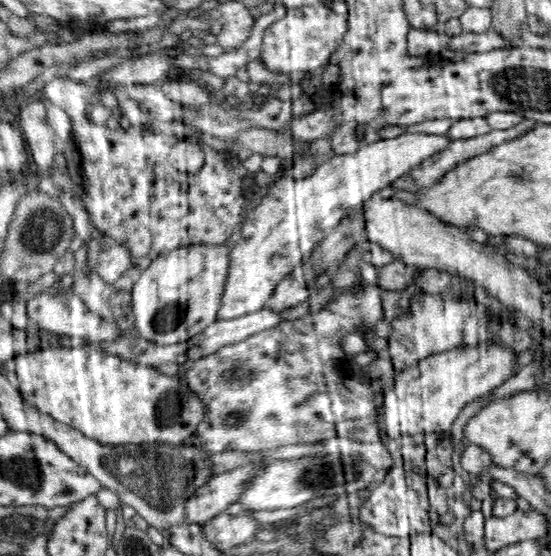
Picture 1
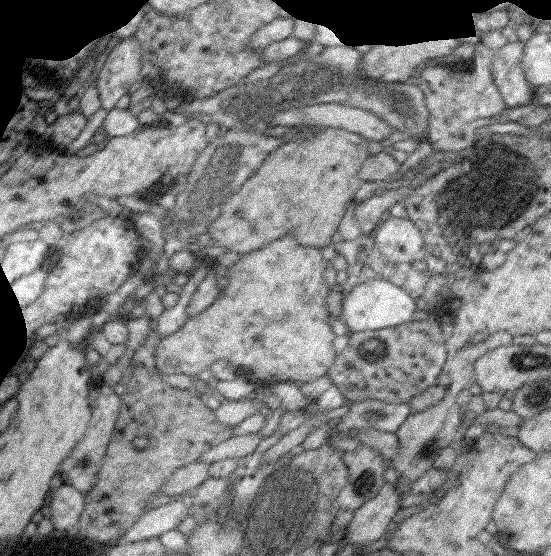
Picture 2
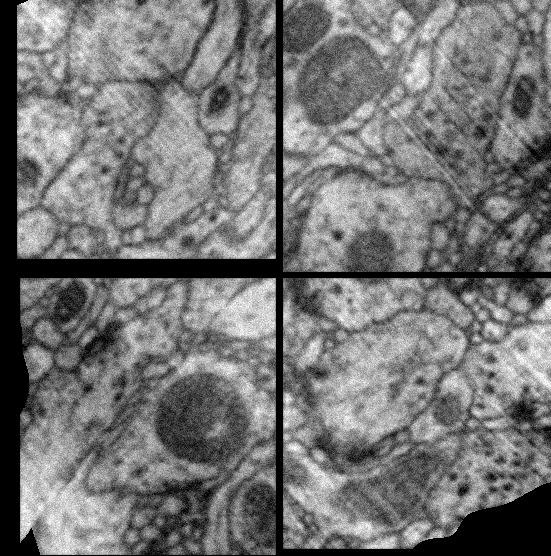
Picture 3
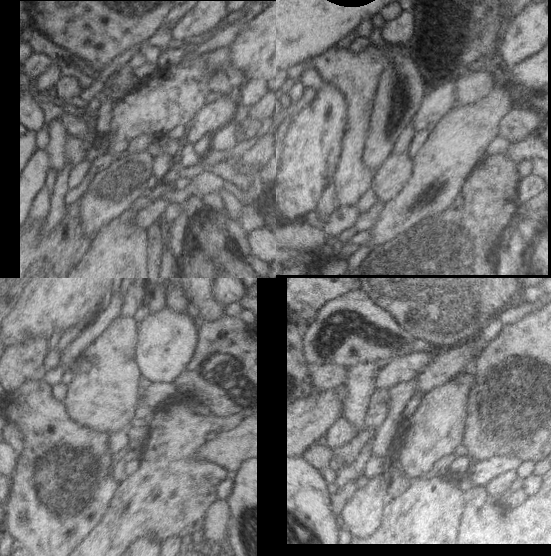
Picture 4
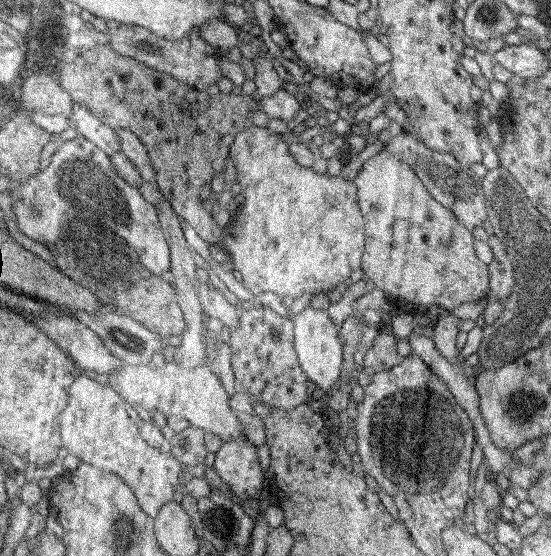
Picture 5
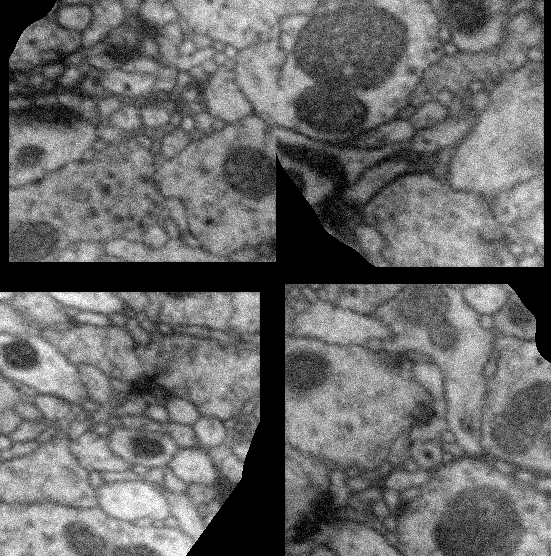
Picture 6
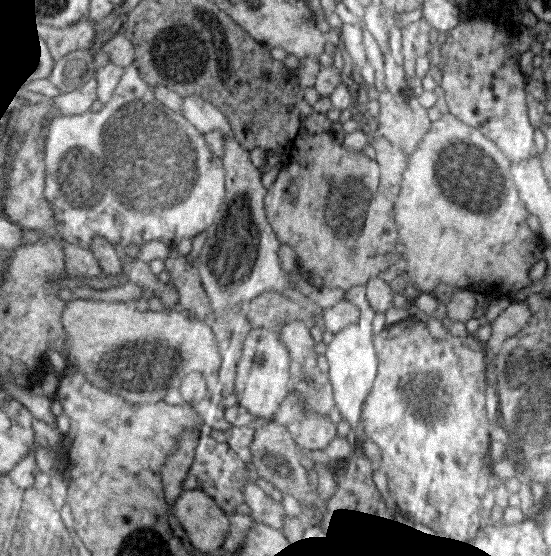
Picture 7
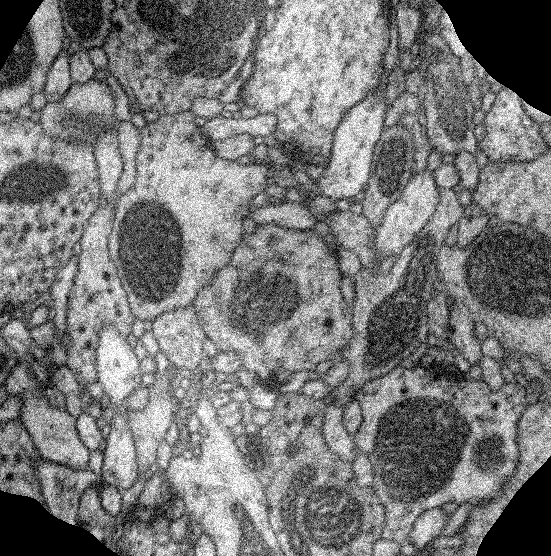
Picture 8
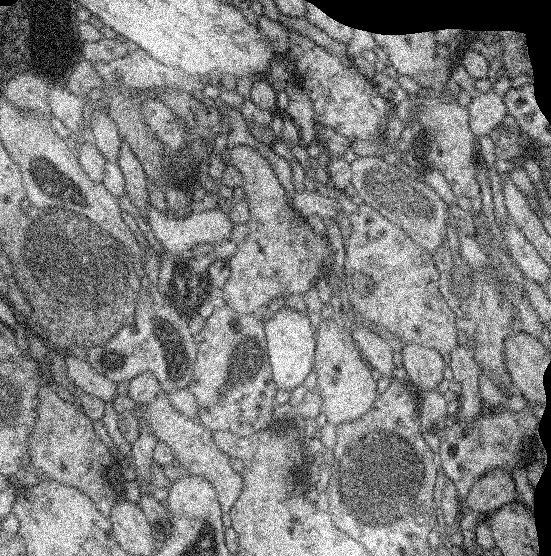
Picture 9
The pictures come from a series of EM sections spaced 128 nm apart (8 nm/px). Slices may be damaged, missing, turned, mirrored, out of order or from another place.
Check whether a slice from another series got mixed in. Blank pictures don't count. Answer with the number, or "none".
1

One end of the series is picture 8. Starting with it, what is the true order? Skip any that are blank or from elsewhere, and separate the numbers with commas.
8, 7, 6, 3, 5, 2, 9, 4

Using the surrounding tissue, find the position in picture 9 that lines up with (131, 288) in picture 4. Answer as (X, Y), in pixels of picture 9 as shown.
(333, 284)

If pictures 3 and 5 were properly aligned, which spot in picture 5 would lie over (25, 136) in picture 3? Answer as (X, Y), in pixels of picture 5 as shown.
(89, 516)

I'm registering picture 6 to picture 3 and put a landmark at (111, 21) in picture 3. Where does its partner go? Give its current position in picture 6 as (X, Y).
(457, 260)

